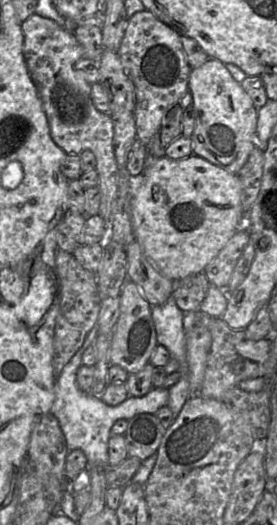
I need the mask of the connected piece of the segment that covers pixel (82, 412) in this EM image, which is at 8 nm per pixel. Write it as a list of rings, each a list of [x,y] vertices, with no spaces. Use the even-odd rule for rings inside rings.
[[[98,322],[88,333],[83,345],[66,364],[62,373],[55,381],[56,398],[50,412],[58,419],[61,430],[66,438],[69,452],[75,449],[82,450],[87,458],[87,468],[101,466],[106,473],[109,466],[108,442],[111,438],[111,428],[120,419],[129,420],[142,413],[155,414],[156,411],[167,405],[169,389],[153,388],[142,397],[129,396],[118,406],[109,406],[100,397],[94,397],[81,391],[76,383],[77,372],[82,366],[82,357],[85,350],[92,344],[99,334]]]

